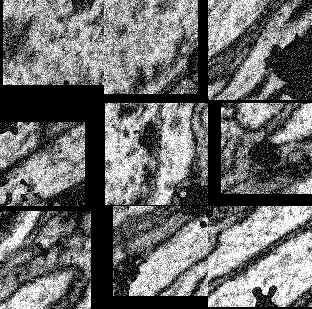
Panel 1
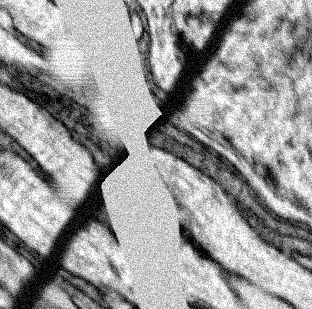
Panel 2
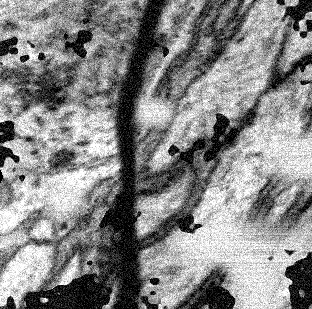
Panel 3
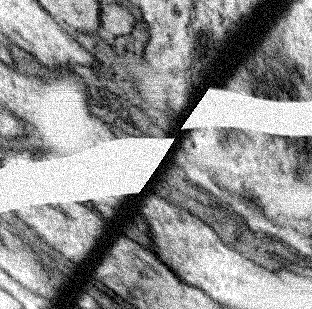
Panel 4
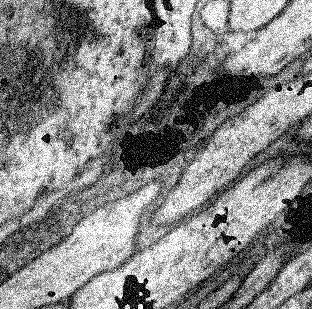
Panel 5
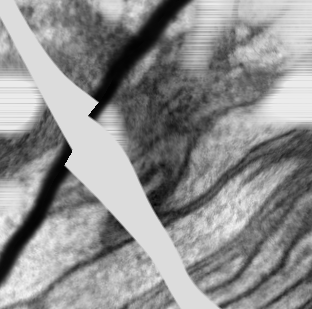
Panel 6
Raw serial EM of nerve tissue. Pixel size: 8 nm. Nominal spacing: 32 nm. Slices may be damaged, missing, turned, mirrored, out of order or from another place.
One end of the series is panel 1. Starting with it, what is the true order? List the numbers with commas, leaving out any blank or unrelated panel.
1, 2, 3, 4, 5, 6

